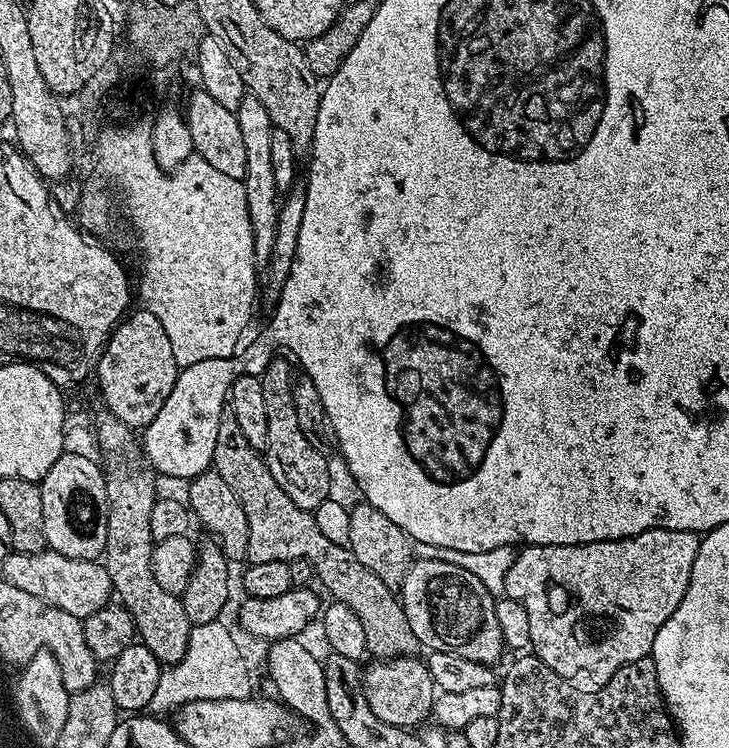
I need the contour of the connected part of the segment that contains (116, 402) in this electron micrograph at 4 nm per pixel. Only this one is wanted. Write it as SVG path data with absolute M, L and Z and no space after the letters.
M139 311L125 315L113 328L94 369L94 380L100 383L100 396L108 407L105 409L134 430L145 429L157 417L178 373L174 350L170 338L166 338L166 330L162 330L162 322L152 312Z

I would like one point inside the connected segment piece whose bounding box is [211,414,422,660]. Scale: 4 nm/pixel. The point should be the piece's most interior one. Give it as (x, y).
(278, 530)

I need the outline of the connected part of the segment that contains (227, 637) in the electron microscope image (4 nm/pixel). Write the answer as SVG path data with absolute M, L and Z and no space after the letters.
M215 620L193 625L186 654L176 665L167 665L161 671L148 708L151 713L164 716L190 701L244 700L253 693L251 690L248 666L235 638L223 621Z

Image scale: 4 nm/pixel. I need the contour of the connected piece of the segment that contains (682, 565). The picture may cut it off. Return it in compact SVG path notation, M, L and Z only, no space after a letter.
M651 528L621 540L570 546L529 544L517 551L514 566L506 574L504 596L525 607L530 620L530 648L537 658L580 692L596 692L605 688L622 666L652 655L658 630L678 610L686 586L690 586L690 570L694 570L700 542L701 537L694 532Z

